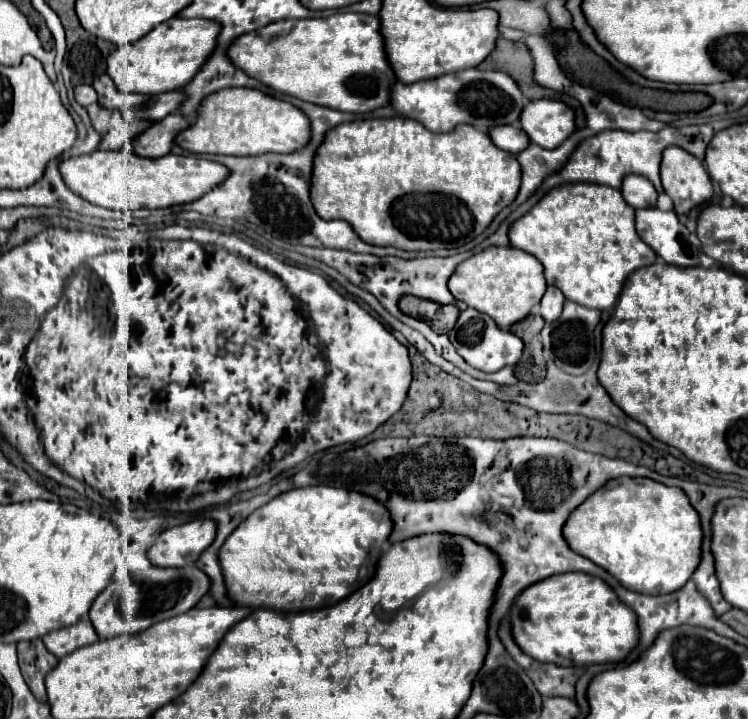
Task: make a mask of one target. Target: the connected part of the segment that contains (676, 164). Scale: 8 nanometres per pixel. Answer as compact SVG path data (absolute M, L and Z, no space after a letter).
M669 146L663 152L661 182L679 216L689 214L693 208L713 198L713 182L703 162L677 146Z

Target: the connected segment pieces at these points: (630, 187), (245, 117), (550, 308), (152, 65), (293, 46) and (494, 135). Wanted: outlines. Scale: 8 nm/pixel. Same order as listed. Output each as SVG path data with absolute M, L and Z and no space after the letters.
M635 174L627 176L623 180L621 194L627 200L627 204L633 206L635 210L637 208L651 208L651 206L655 208L657 206L657 192L651 186L651 182L645 180L643 176L635 176Z
M227 88L219 90L213 96L207 96L199 108L197 122L187 130L179 132L175 144L189 152L197 154L229 154L229 156L257 156L263 152L297 152L311 138L311 124L307 124L307 116L299 112L291 102L277 100L261 90L253 88Z
M549 286L543 300L541 300L541 308L539 308L539 314L545 318L545 322L557 320L561 316L563 302L565 302L565 296L559 292L559 288Z
M171 18L155 26L147 36L135 44L121 46L107 58L107 74L127 94L157 96L169 90L181 90L187 86L199 68L209 60L211 50L217 48L221 24L205 18Z
M343 12L333 14L329 18L313 18L313 20L283 20L261 28L257 34L239 36L229 48L229 58L233 64L249 74L251 78L263 82L265 86L295 96L299 100L307 100L313 104L323 104L327 108L335 108L351 114L367 114L375 108L383 108L391 104L391 82L395 82L395 74L385 56L385 40L381 34L381 22L371 14L355 14Z
M497 126L491 130L491 140L505 152L511 154L519 154L523 152L523 148L527 148L527 144L531 144L531 140L527 140L523 128L519 126Z

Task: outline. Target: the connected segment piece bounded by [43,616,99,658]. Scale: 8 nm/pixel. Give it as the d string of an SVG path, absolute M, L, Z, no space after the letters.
M83 616L77 624L67 626L67 628L59 628L55 632L49 632L47 636L43 636L43 642L47 646L47 650L51 654L55 654L57 658L63 658L67 654L71 654L73 650L87 646L87 644L95 644L99 640L89 616Z

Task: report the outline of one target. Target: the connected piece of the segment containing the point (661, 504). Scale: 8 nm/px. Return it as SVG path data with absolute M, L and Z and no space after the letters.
M615 478L609 480L599 492L593 492L567 520L563 534L577 554L589 558L597 566L605 568L623 586L639 594L667 594L675 592L693 576L701 560L701 518L691 506L687 494L681 488L669 488L651 478Z

